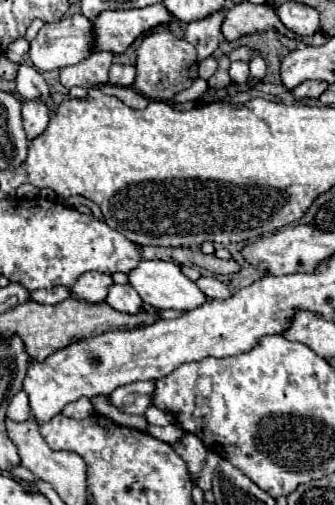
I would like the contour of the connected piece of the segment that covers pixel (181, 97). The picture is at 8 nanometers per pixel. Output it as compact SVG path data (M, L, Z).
M197 78L189 88L185 88L183 92L179 92L179 94L173 98L173 102L189 102L189 100L197 100L197 98L201 98L201 94L203 94L207 88L209 88L209 86L207 86L207 80Z

